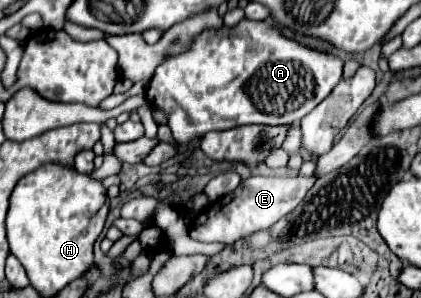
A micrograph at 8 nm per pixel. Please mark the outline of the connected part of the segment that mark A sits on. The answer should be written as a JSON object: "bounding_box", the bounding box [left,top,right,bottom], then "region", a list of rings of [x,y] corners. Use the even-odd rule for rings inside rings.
{"bounding_box":[147,19,343,143],"region":[[[241,19],[233,29],[227,29],[225,25],[221,29],[205,29],[205,33],[199,33],[193,39],[193,45],[189,45],[185,53],[161,63],[147,89],[147,99],[150,104],[165,107],[175,141],[187,143],[209,131],[225,131],[239,125],[297,123],[331,93],[341,79],[341,71],[343,61],[337,55],[297,43],[295,39],[285,37],[277,25],[267,21]]]}

